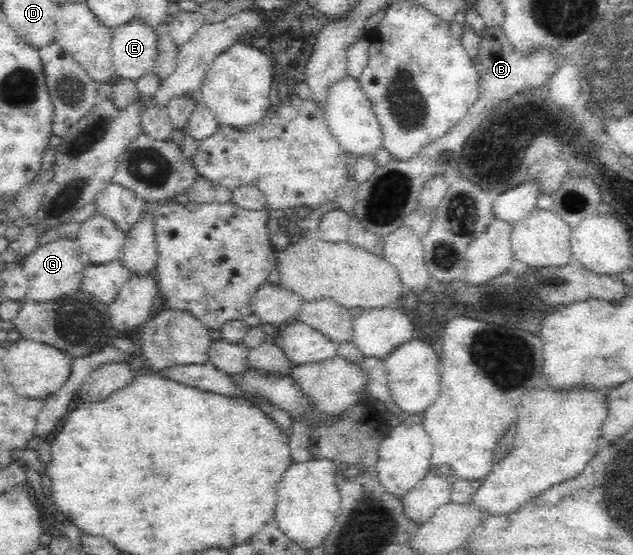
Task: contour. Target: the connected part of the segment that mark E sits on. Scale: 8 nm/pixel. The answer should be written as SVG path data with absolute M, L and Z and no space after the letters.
M133 18L112 31L110 54L115 82L125 79L136 81L153 73L158 54L153 29Z

